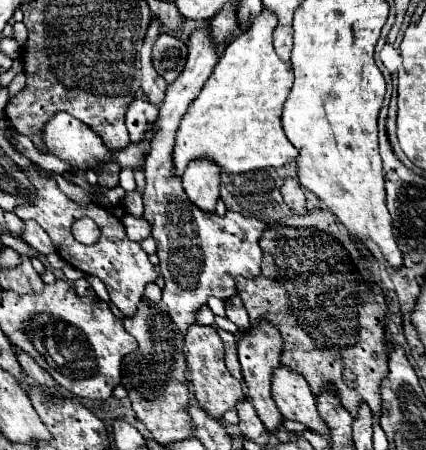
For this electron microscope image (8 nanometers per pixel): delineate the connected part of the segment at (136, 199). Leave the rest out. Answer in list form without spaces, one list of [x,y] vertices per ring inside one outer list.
[[[140,191],[126,193],[122,205],[124,205],[126,213],[130,213],[130,215],[138,215],[138,217],[140,217],[142,211],[144,211],[144,205],[142,205],[142,193],[140,193]]]

